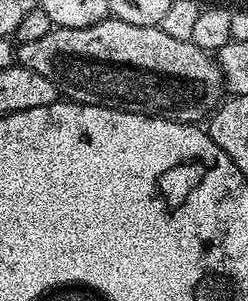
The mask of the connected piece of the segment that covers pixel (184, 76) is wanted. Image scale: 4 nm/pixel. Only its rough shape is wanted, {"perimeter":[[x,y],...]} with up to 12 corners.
{"perimeter":[[115,17],[53,26],[16,63],[65,100],[207,120],[226,95],[191,39]]}

